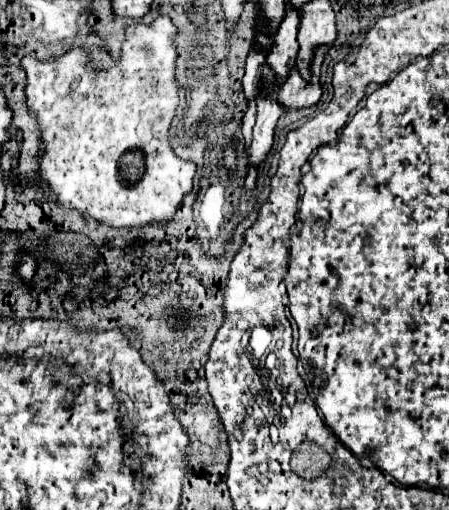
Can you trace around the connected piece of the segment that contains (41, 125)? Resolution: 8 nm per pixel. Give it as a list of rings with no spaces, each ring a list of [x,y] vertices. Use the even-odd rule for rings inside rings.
[[[158,16],[150,24],[128,26],[124,30],[120,58],[114,58],[114,66],[108,70],[94,70],[90,52],[86,48],[68,48],[60,58],[52,58],[52,60],[38,60],[32,56],[22,58],[22,70],[26,72],[26,78],[28,78],[26,104],[28,104],[28,112],[38,122],[40,146],[42,146],[42,154],[38,154],[38,158],[36,158],[38,160],[36,178],[40,180],[42,186],[46,186],[56,196],[58,206],[62,206],[64,210],[78,210],[86,218],[94,218],[110,228],[128,228],[128,230],[132,230],[132,228],[140,230],[146,224],[154,224],[154,222],[168,224],[174,218],[176,208],[182,202],[182,198],[192,192],[192,180],[196,174],[196,164],[192,160],[184,160],[184,158],[176,156],[170,146],[170,130],[168,128],[170,128],[170,124],[176,116],[176,110],[178,110],[178,80],[176,80],[176,54],[178,52],[176,52],[176,44],[174,44],[176,36],[178,36],[178,28],[172,24],[172,20],[168,16]]]

